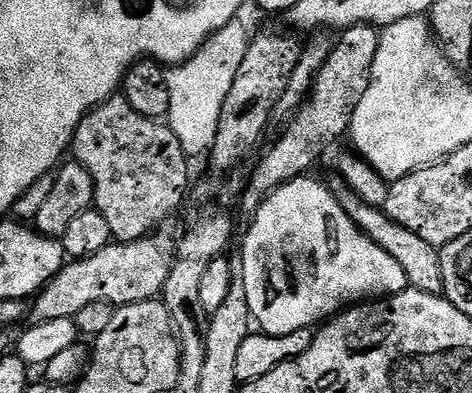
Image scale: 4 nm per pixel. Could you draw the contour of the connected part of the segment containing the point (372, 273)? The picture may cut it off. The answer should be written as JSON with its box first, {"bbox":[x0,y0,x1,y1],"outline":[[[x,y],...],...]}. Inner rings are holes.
{"bbox":[240,178,410,335],"outline":[[[310,178],[294,179],[290,183],[285,183],[282,187],[277,187],[260,204],[256,214],[249,220],[250,228],[247,229],[246,236],[242,239],[242,269],[240,265],[240,278],[244,281],[244,293],[248,297],[250,318],[257,326],[259,323],[262,326],[259,328],[267,335],[283,335],[284,333],[296,333],[296,329],[313,328],[315,326],[314,323],[319,322],[318,324],[321,324],[351,305],[357,305],[366,300],[377,301],[391,295],[399,295],[410,287],[410,282],[404,273],[404,269],[400,269],[400,261],[396,261],[396,257],[391,257],[390,254],[384,253],[384,249],[380,249],[380,245],[373,243],[350,220],[348,213],[344,213],[342,206],[334,200],[334,195],[330,192],[330,188],[325,182],[317,183],[316,180]]]}

